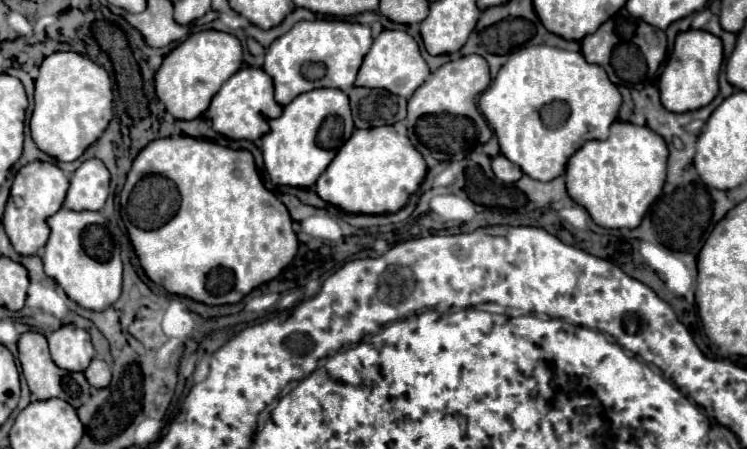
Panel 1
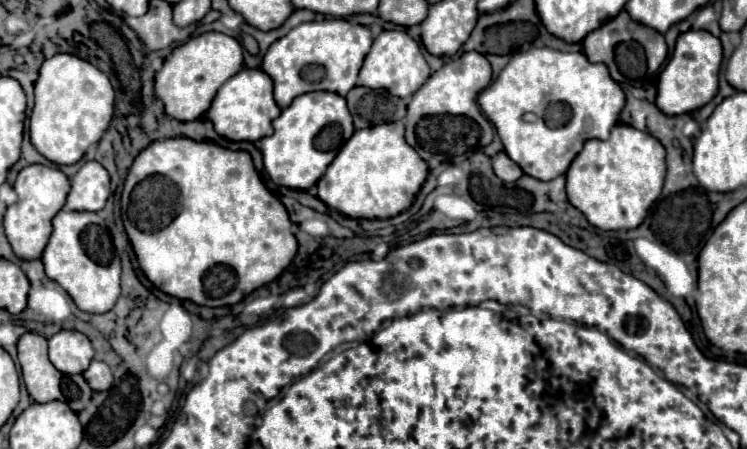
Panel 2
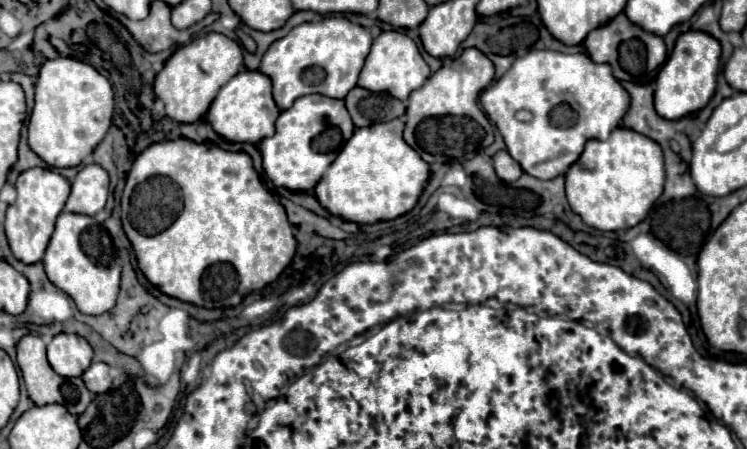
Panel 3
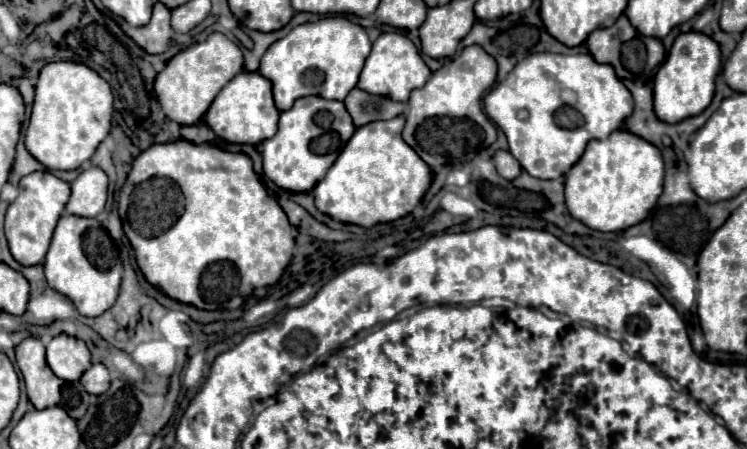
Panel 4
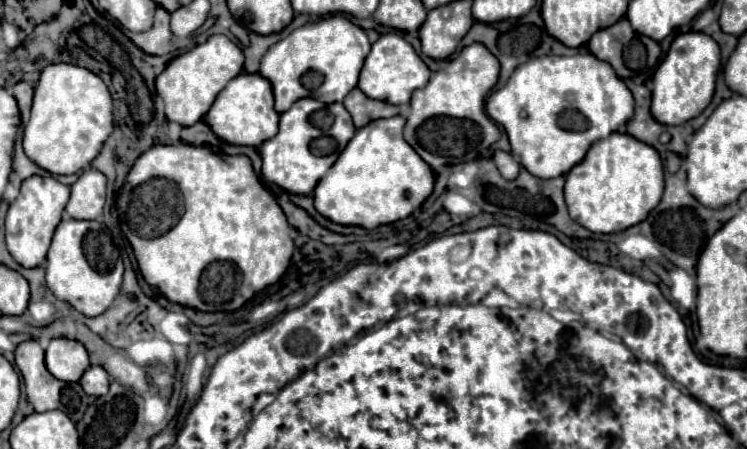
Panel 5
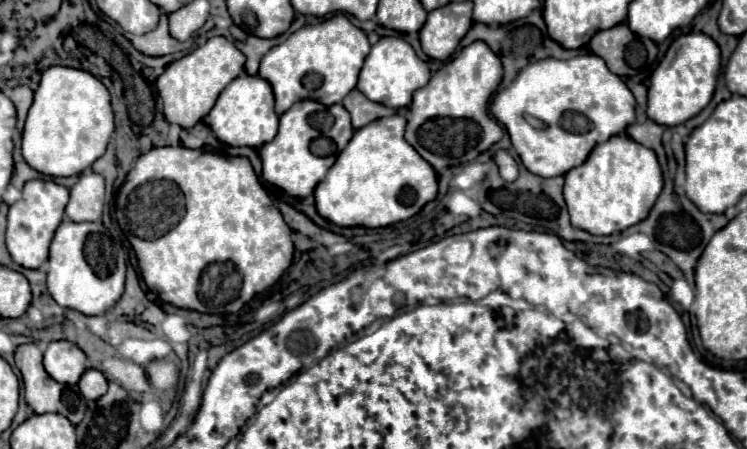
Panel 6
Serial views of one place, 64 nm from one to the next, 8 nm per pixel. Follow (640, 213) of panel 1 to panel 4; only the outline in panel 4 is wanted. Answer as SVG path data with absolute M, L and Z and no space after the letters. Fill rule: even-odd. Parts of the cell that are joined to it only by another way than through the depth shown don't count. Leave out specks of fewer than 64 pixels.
M614 130L606 140L590 140L584 156L566 174L566 206L568 212L598 232L622 232L642 222L662 194L664 160L660 150L628 132ZM596 196L596 200L584 200Z

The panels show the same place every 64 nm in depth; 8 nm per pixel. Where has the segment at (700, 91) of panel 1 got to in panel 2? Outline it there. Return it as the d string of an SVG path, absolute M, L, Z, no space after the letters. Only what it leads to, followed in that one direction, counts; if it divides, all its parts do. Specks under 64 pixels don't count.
M688 30L678 36L674 54L658 78L658 108L668 116L688 114L706 106L718 92L718 72L722 64L722 44L706 30Z

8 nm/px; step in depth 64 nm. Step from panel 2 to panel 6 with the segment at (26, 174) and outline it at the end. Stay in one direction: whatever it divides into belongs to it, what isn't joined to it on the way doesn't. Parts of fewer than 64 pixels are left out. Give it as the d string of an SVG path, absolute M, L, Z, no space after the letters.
M30 180L22 188L22 200L14 202L8 212L6 246L16 264L22 268L40 268L48 260L48 246L62 222L64 208L68 204L68 188L54 180Z

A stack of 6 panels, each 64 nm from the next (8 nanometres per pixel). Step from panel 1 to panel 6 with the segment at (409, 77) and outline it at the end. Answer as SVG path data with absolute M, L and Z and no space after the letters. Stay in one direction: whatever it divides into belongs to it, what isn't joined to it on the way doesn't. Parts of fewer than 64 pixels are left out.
M384 36L372 46L370 54L366 56L356 88L364 92L368 100L380 102L390 108L402 108L412 102L414 90L424 88L428 80L430 80L430 68L416 56L414 48L400 36Z

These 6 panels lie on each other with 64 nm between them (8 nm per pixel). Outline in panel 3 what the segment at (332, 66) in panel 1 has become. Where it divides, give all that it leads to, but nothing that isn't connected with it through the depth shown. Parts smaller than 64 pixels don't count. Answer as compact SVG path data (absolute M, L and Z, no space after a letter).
M330 16L320 22L300 24L284 38L270 44L262 58L260 72L272 80L274 100L280 110L288 110L296 98L314 92L330 98L346 98L346 94L356 86L370 46L372 36L368 28L352 24L344 16Z

